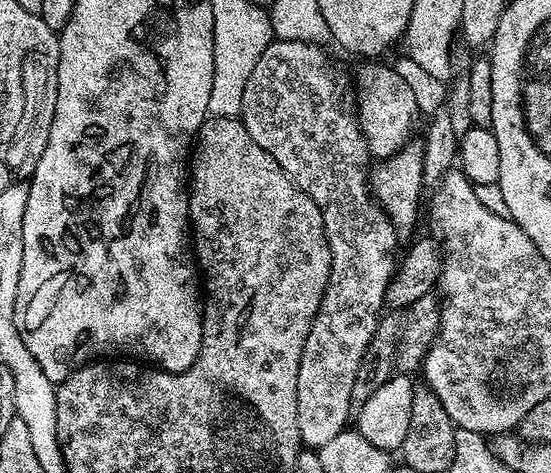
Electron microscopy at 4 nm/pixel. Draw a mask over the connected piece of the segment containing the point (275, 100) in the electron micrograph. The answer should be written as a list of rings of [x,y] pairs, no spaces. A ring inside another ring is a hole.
[[[273,39],[263,50],[251,78],[247,78],[247,90],[243,90],[243,106],[239,117],[245,129],[251,134],[283,171],[299,185],[307,195],[321,208],[321,217],[325,227],[325,237],[331,250],[331,274],[329,285],[323,294],[323,302],[313,319],[311,330],[305,339],[303,354],[299,362],[297,379],[297,421],[302,445],[306,449],[316,450],[323,442],[331,442],[335,434],[346,431],[350,423],[349,407],[355,389],[355,374],[367,342],[378,335],[377,319],[381,308],[386,307],[385,287],[395,275],[399,260],[397,239],[399,233],[389,220],[389,216],[373,198],[369,186],[371,157],[361,134],[361,121],[345,105],[345,87],[350,87],[351,80],[337,69],[337,64],[325,53],[320,44],[307,42],[287,42]]]

